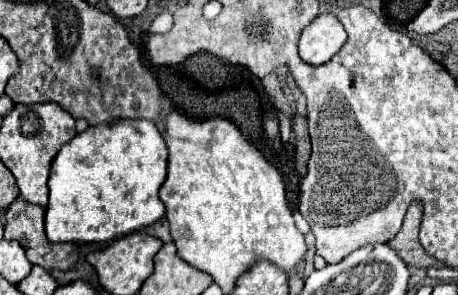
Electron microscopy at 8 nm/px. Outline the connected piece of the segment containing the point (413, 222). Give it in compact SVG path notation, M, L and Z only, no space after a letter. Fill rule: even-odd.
M413 201L401 231L397 237L391 241L391 247L399 251L399 255L407 261L409 267L441 267L441 263L429 255L423 253L423 247L419 243L419 225L421 225L421 215L423 215L423 203Z

